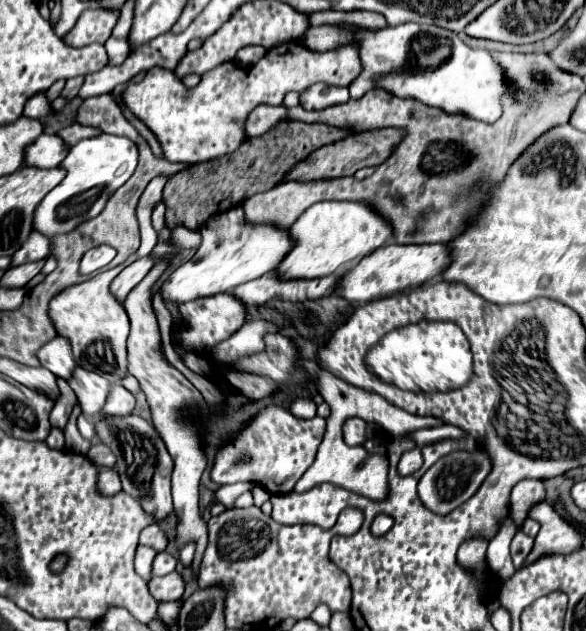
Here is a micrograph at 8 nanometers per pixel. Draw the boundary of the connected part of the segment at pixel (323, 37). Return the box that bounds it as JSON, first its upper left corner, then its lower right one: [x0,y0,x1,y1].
[301,23,510,123]

